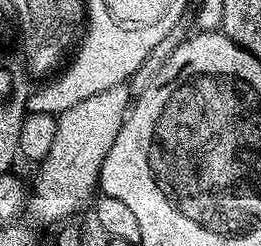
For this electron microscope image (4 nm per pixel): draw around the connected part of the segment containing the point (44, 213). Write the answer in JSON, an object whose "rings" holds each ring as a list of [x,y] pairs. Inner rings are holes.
{"rings":[[[120,84],[111,86],[111,90],[103,90],[103,94],[95,94],[95,98],[87,98],[71,106],[71,110],[57,116],[55,144],[51,146],[51,154],[36,165],[37,177],[33,184],[31,180],[28,215],[45,224],[53,224],[56,220],[75,215],[89,199],[94,199],[93,191],[96,193],[99,188],[103,158],[115,142],[130,104],[128,87]]]}

